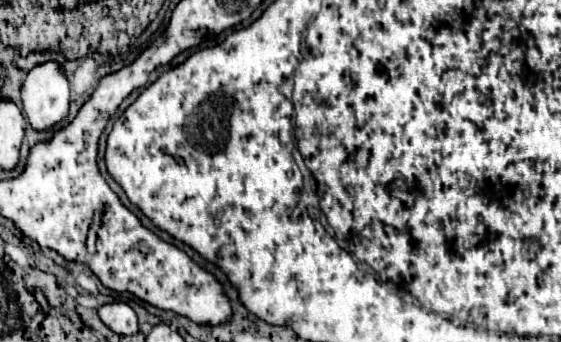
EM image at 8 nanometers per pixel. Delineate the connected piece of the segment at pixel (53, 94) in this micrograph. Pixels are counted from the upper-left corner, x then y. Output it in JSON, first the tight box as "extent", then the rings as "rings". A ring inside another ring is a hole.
{"extent":[22,60,70,130],"rings":[[[48,60],[28,72],[22,86],[22,104],[34,130],[46,130],[66,118],[70,84],[60,62]]]}

